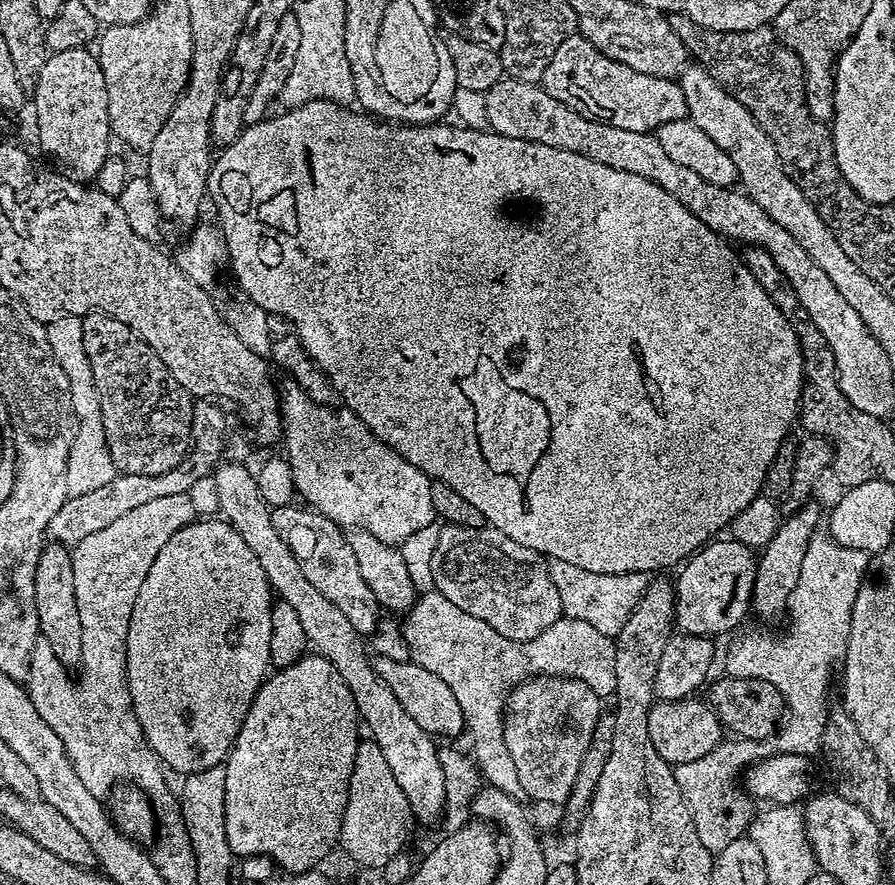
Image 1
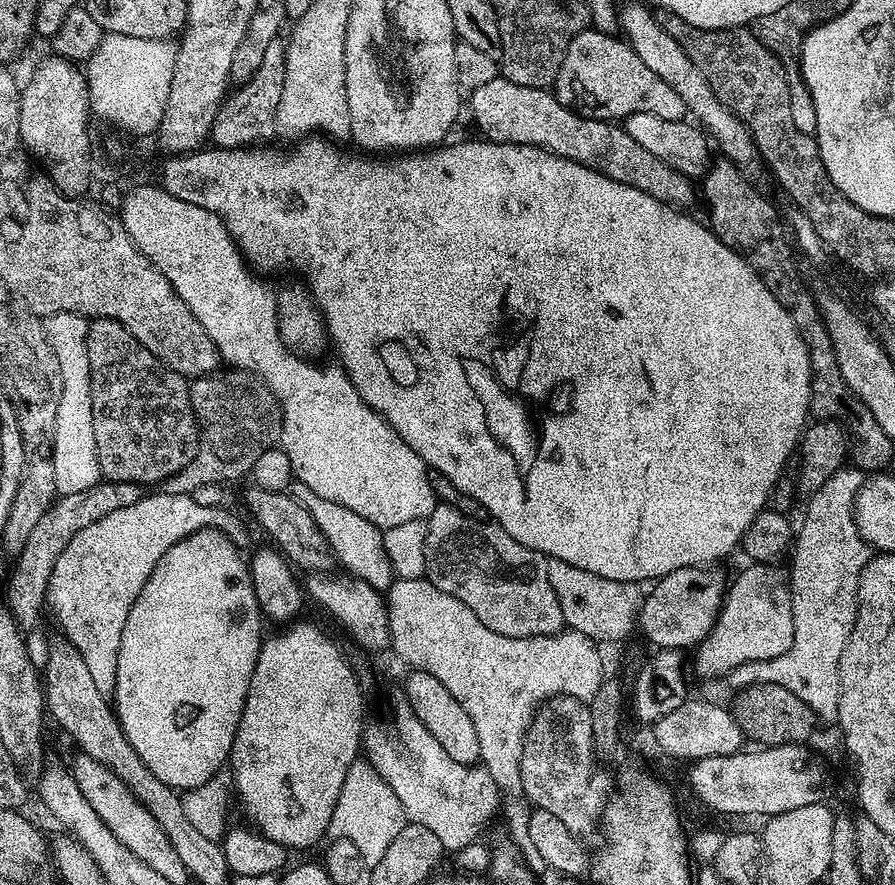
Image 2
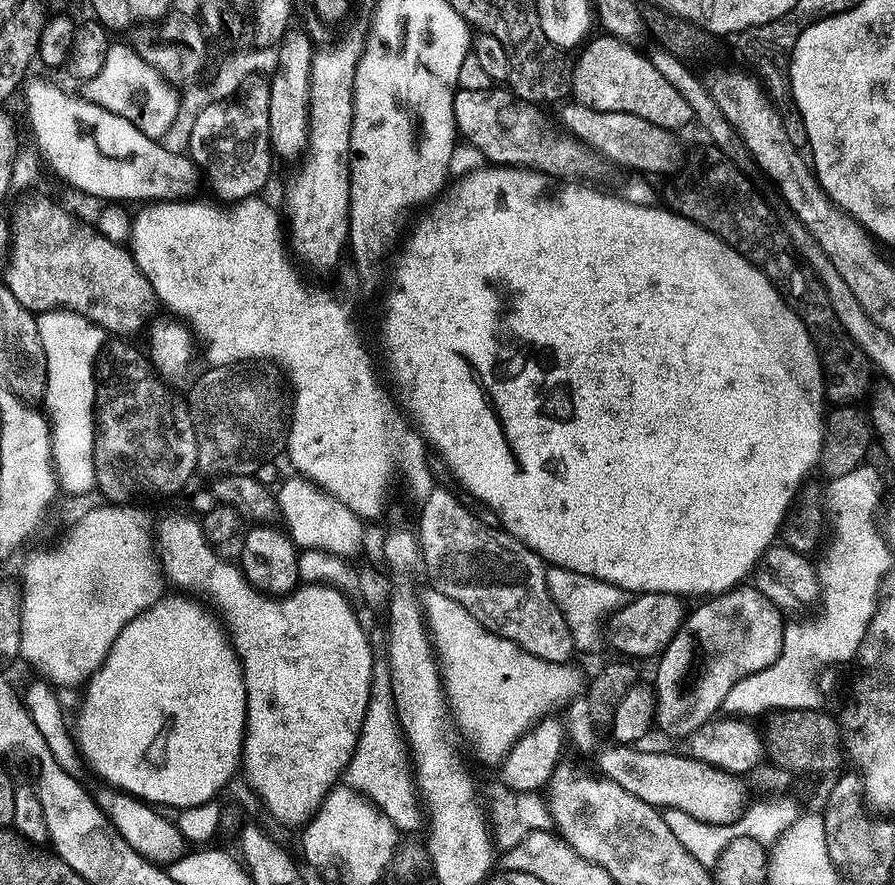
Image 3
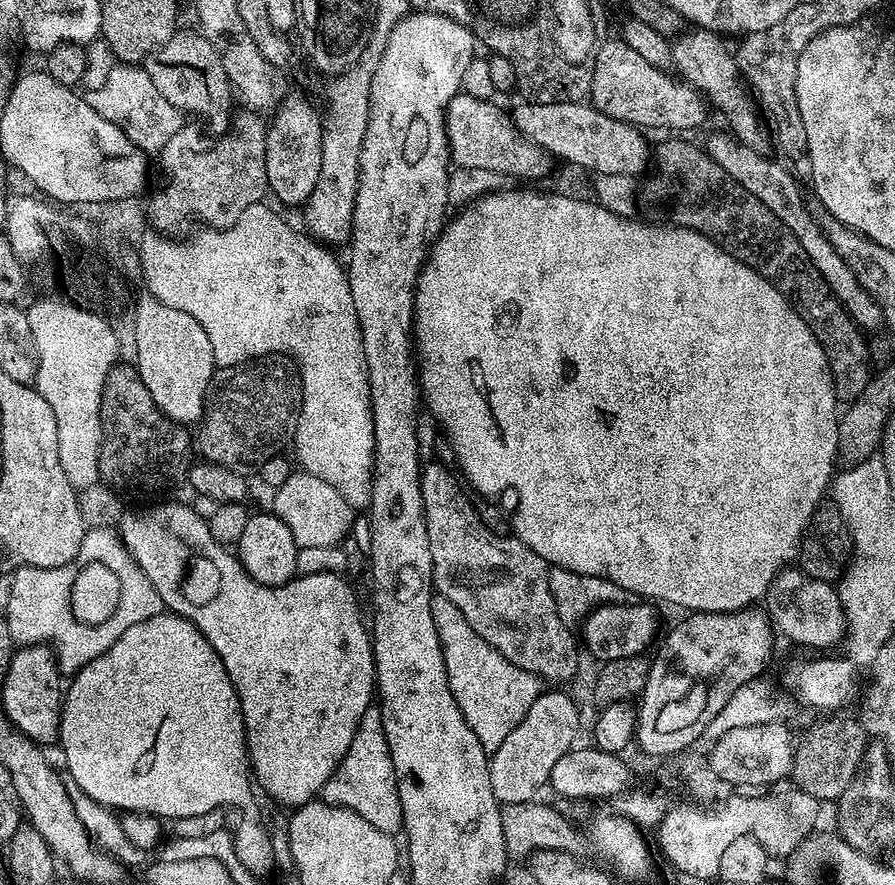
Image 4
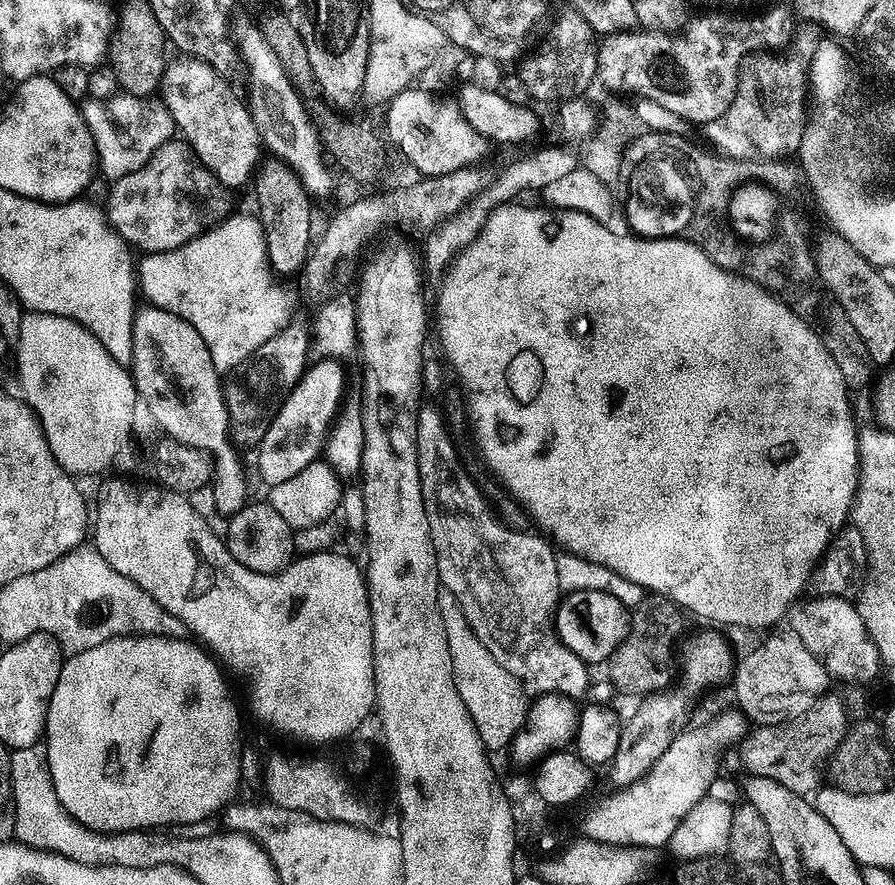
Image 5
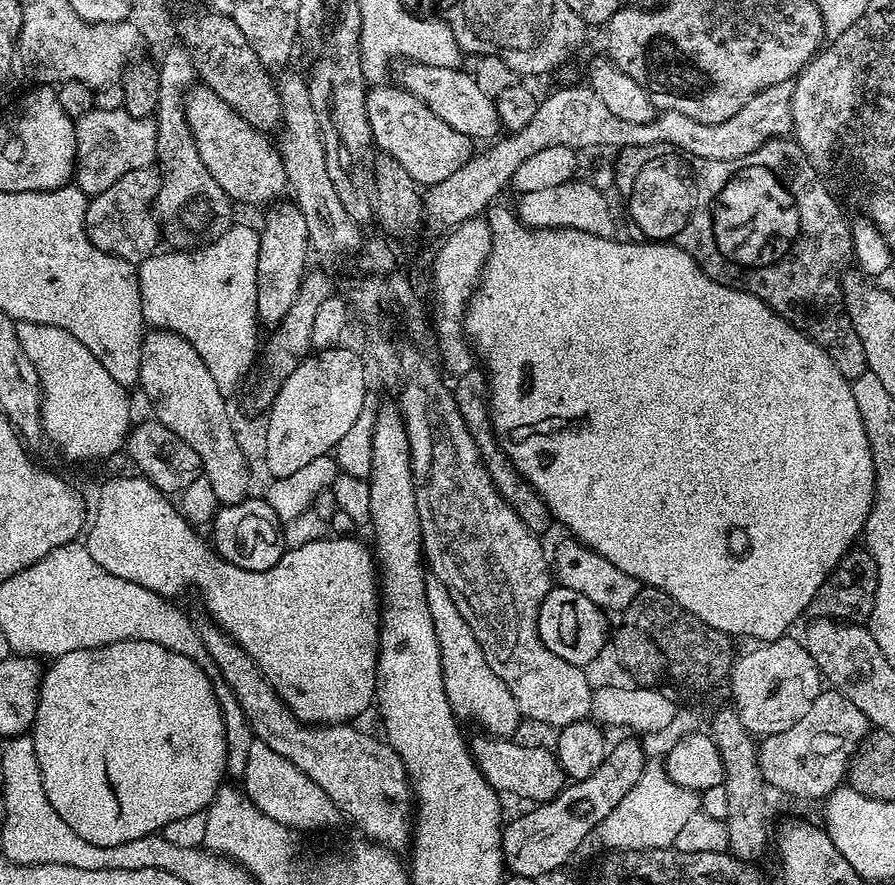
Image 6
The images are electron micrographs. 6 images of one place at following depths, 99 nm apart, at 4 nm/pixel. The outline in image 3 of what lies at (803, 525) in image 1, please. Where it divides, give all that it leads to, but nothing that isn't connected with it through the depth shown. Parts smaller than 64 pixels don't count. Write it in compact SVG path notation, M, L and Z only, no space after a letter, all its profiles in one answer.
M737 586L727 592L705 599L696 609L687 613L678 634L664 647L658 657L660 665L656 668L654 691L656 694L656 714L658 728L668 736L691 735L695 728L700 728L713 719L723 709L726 694L742 679L755 672L766 670L780 656L786 620L780 617L776 604L764 592L756 588Z

